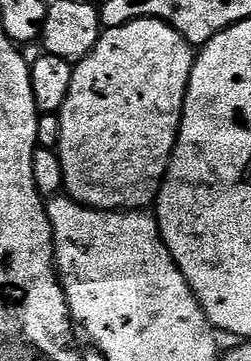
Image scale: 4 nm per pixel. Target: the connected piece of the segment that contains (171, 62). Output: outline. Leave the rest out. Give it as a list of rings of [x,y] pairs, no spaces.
[[[141,17],[138,21],[129,21],[127,25],[121,25],[115,29],[108,29],[103,32],[102,36],[98,38],[96,47],[88,54],[82,61],[77,62],[74,65],[74,74],[72,75],[72,87],[68,87],[68,99],[62,104],[60,110],[60,135],[59,143],[56,148],[60,163],[64,167],[64,189],[74,201],[79,201],[81,205],[88,206],[89,209],[112,209],[115,211],[142,211],[147,208],[146,204],[153,202],[158,196],[158,192],[162,190],[162,180],[166,178],[166,172],[170,166],[170,160],[174,154],[174,148],[178,142],[178,132],[180,131],[180,123],[182,122],[182,108],[184,107],[184,99],[186,98],[186,92],[188,91],[188,83],[190,82],[190,76],[192,75],[192,67],[194,66],[194,59],[196,53],[192,46],[182,38],[182,36],[175,31],[166,21],[158,21],[155,17]]]

